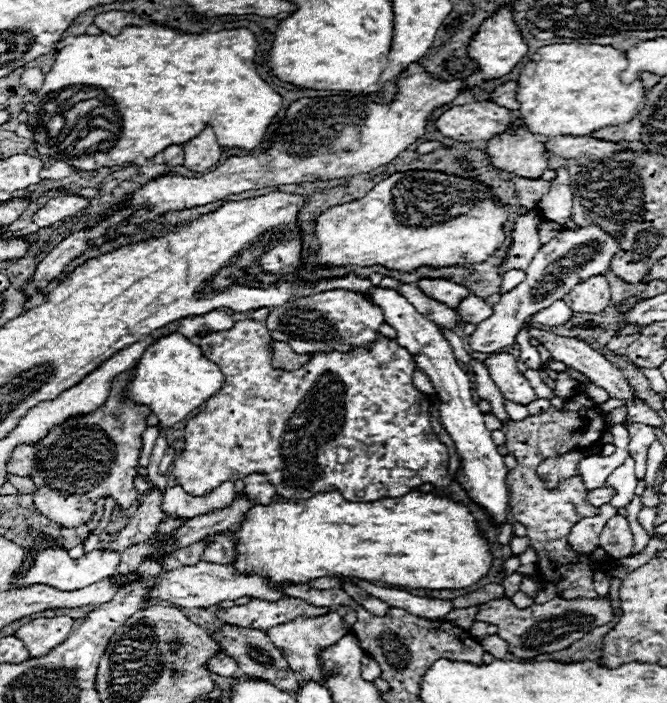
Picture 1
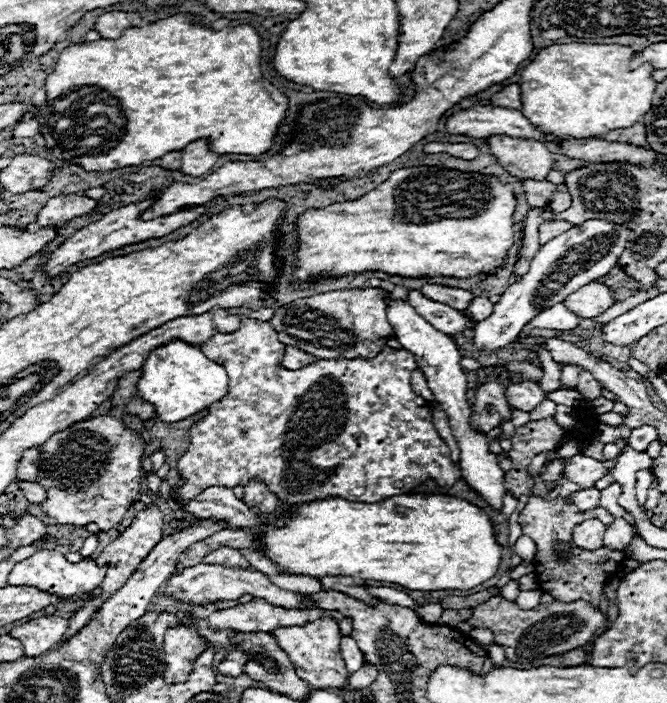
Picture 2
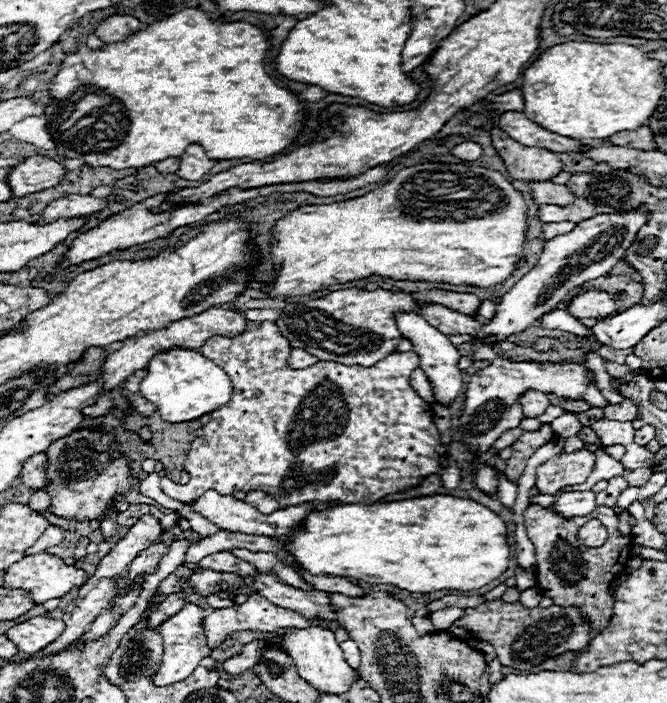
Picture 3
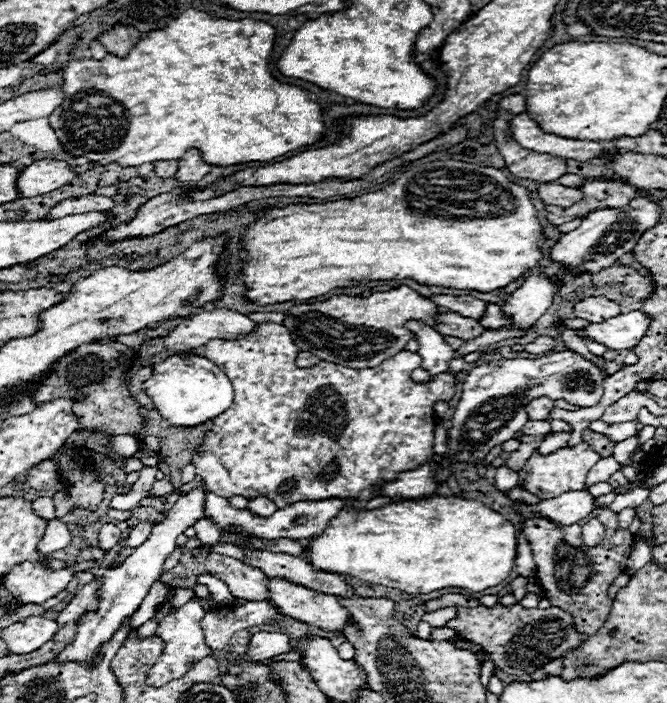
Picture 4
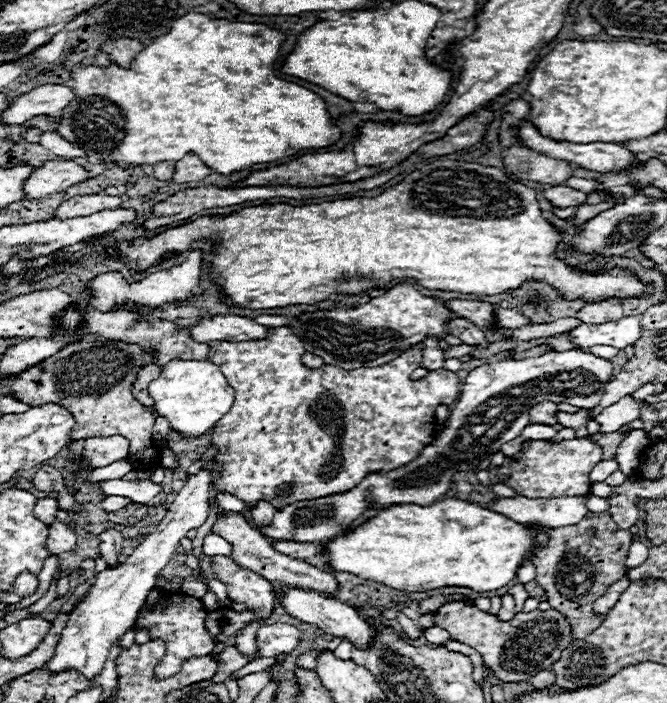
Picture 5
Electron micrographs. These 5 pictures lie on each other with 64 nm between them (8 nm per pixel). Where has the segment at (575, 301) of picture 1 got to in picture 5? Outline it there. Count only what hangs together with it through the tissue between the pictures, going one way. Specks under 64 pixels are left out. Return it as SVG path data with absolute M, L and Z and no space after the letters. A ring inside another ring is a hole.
M600 302L600 304L586 304L578 312L576 318L586 324L604 324L604 322L614 322L614 320L624 318L624 312L622 312L620 304Z

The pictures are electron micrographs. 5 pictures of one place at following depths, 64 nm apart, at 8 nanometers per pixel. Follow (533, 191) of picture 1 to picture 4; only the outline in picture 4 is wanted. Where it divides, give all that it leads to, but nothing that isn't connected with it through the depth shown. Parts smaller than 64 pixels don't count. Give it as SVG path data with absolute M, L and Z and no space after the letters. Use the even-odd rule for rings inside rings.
M540 184L538 186L540 200L544 204L556 204L556 206L572 206L578 200L582 200L582 192L576 188L566 188L562 184Z

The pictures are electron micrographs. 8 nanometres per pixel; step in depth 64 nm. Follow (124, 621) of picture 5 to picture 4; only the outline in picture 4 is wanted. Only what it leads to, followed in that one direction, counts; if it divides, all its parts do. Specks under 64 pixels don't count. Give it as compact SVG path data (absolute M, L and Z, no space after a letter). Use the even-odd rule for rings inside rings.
M202 484L194 490L190 490L188 494L178 496L178 500L166 512L166 518L152 528L152 534L148 536L148 540L142 546L138 546L118 568L92 568L90 570L96 576L96 580L102 582L102 588L98 590L98 600L100 600L98 608L94 612L86 612L80 616L80 620L76 622L76 634L74 634L72 642L56 656L58 664L64 664L64 662L90 664L96 660L100 646L106 644L120 630L120 626L124 624L126 618L132 618L132 614L138 610L144 596L152 588L152 584L156 580L160 580L166 558L178 546L176 538L180 534L184 534L186 528L190 528L198 520L206 518L204 516L204 496L206 496L206 490Z

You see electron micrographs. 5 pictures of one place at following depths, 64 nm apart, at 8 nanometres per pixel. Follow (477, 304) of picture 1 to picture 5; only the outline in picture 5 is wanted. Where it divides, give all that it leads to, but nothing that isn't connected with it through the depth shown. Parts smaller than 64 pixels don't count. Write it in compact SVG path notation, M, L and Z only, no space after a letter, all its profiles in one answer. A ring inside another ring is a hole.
M498 308L496 316L498 316L498 322L502 328L522 328L526 324L532 324L532 320L526 318L524 314L520 314L516 308L512 308L512 310Z

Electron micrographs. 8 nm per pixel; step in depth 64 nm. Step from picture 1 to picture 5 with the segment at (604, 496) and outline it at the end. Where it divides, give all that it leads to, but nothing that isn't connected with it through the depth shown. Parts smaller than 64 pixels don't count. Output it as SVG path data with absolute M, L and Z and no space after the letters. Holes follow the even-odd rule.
M560 496L560 498L498 498L492 504L486 504L490 510L506 514L516 522L536 522L550 528L572 526L580 522L588 508L586 496Z

